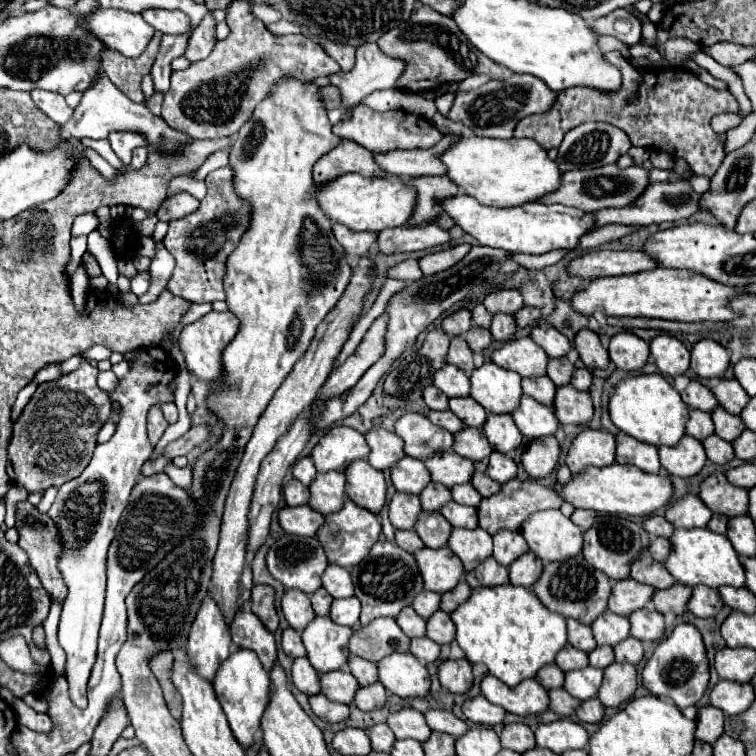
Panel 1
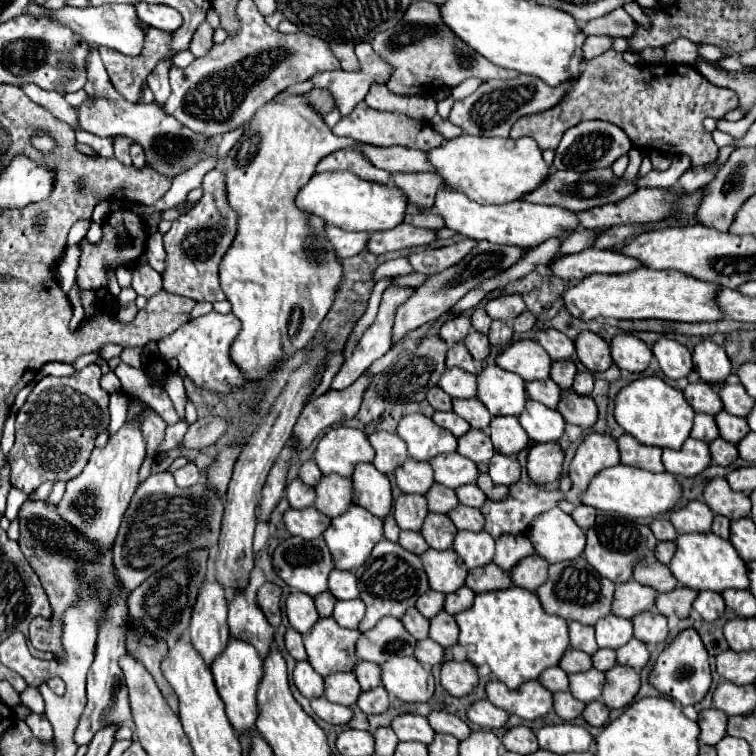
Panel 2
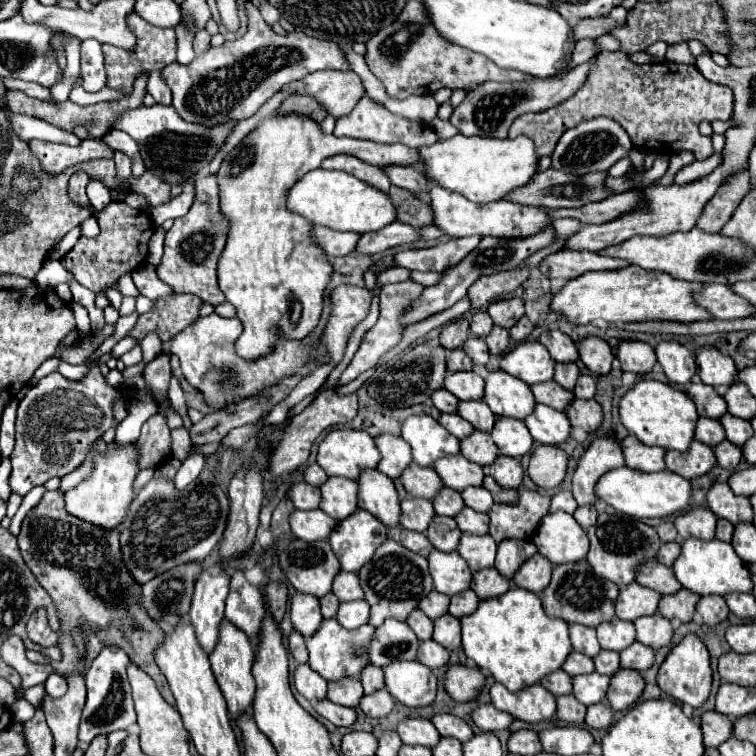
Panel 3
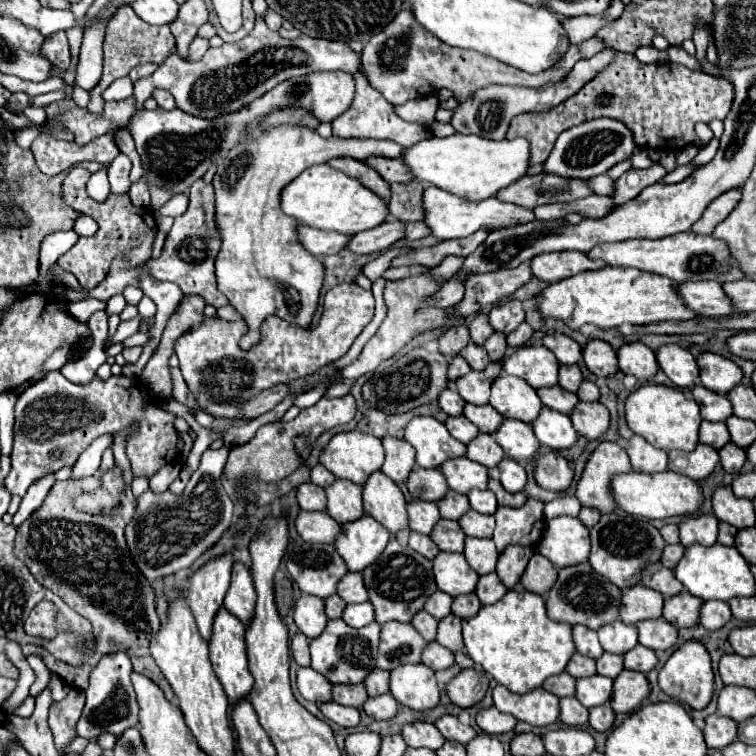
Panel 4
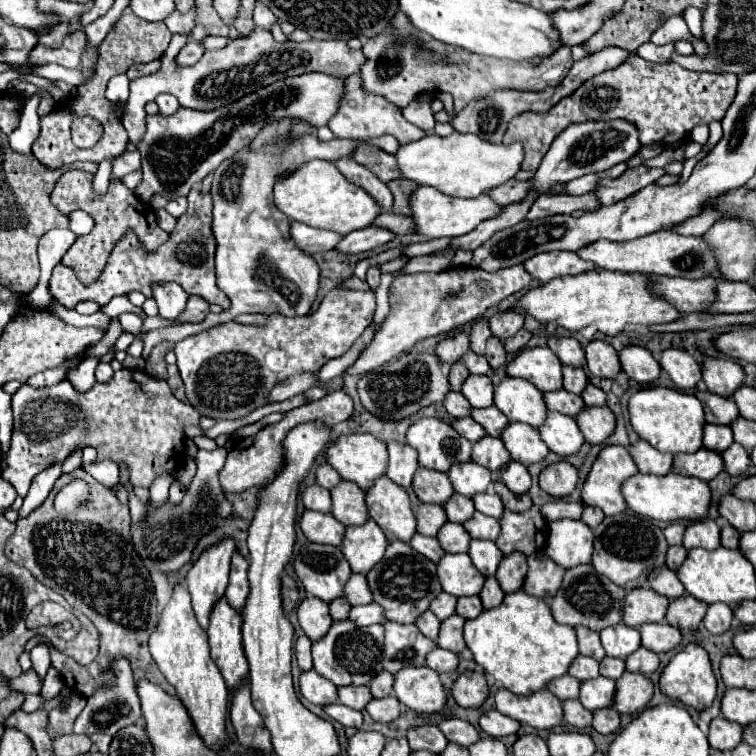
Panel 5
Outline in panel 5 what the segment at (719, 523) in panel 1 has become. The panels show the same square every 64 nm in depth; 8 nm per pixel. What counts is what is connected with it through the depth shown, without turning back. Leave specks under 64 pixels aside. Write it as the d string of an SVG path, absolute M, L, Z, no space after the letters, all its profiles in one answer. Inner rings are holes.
M724 526L720 534L720 544L724 548L738 548L738 542L740 542L740 532L732 526Z

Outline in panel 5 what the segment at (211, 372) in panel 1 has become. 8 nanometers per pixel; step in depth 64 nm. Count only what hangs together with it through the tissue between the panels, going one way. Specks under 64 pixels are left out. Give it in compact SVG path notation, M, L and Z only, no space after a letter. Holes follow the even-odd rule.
M334 288L314 314L286 318L270 314L266 324L250 326L224 322L174 346L178 370L190 404L214 420L236 420L260 408L266 394L296 372L320 370L328 360L342 356L372 322L376 300L372 292Z

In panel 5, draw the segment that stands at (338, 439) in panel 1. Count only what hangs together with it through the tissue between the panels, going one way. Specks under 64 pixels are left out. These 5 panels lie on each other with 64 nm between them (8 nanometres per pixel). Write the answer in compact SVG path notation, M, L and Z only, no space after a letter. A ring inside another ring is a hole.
M372 434L340 436L326 450L326 462L342 476L368 490L376 476L382 476L388 462L386 444Z

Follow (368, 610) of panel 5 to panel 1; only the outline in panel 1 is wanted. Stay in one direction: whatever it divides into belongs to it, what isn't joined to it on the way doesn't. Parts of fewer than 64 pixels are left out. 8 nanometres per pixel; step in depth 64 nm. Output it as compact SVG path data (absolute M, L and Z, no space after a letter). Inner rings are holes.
M356 596L334 600L330 606L330 620L340 626L356 626L360 616L360 600Z

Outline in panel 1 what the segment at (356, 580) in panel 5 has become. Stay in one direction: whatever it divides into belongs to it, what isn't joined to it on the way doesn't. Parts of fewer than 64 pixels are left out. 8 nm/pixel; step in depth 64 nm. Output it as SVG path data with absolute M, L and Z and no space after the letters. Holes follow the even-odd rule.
M328 566L322 576L322 588L332 596L332 598L348 598L354 596L354 584L350 578L350 572L340 568L340 566Z

